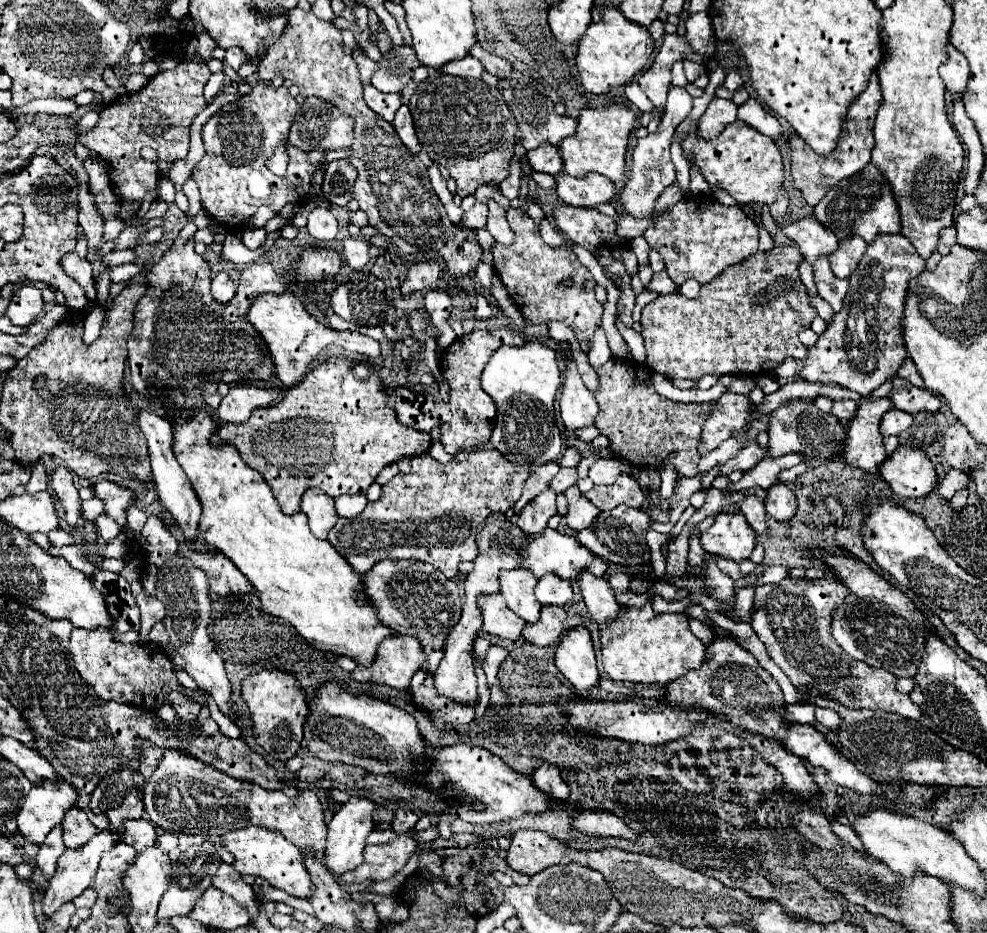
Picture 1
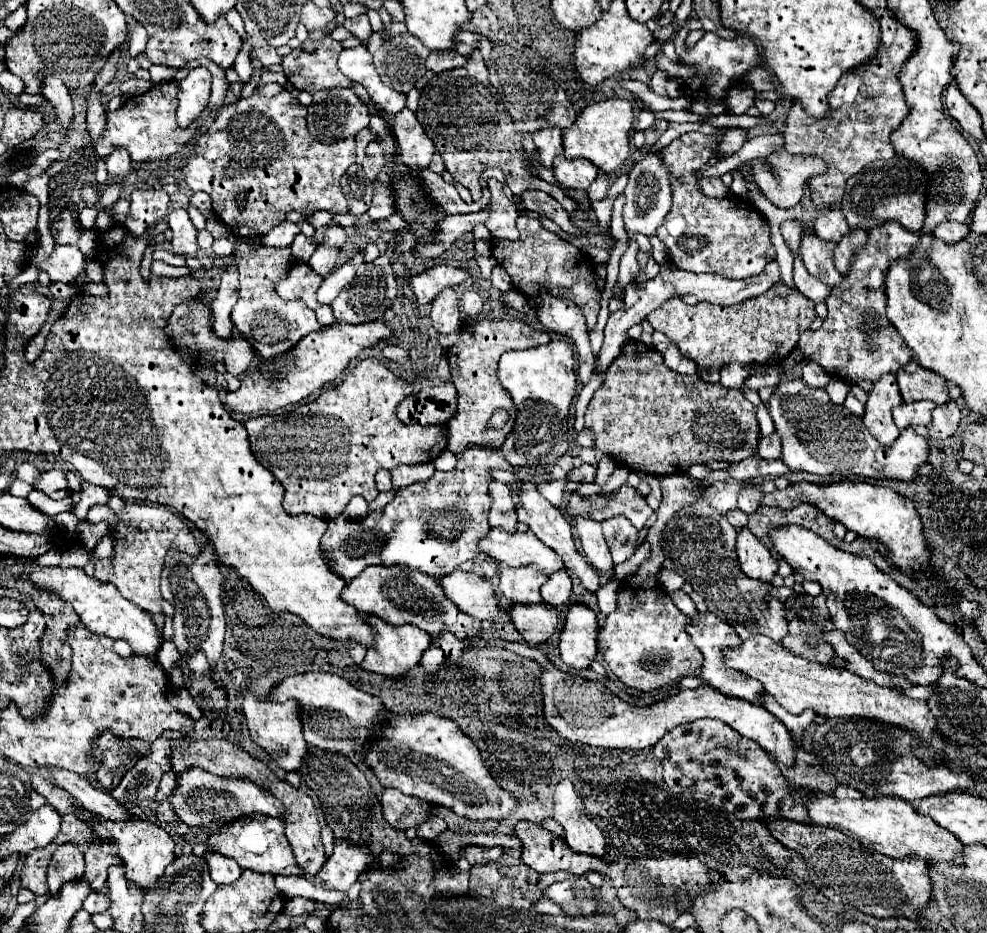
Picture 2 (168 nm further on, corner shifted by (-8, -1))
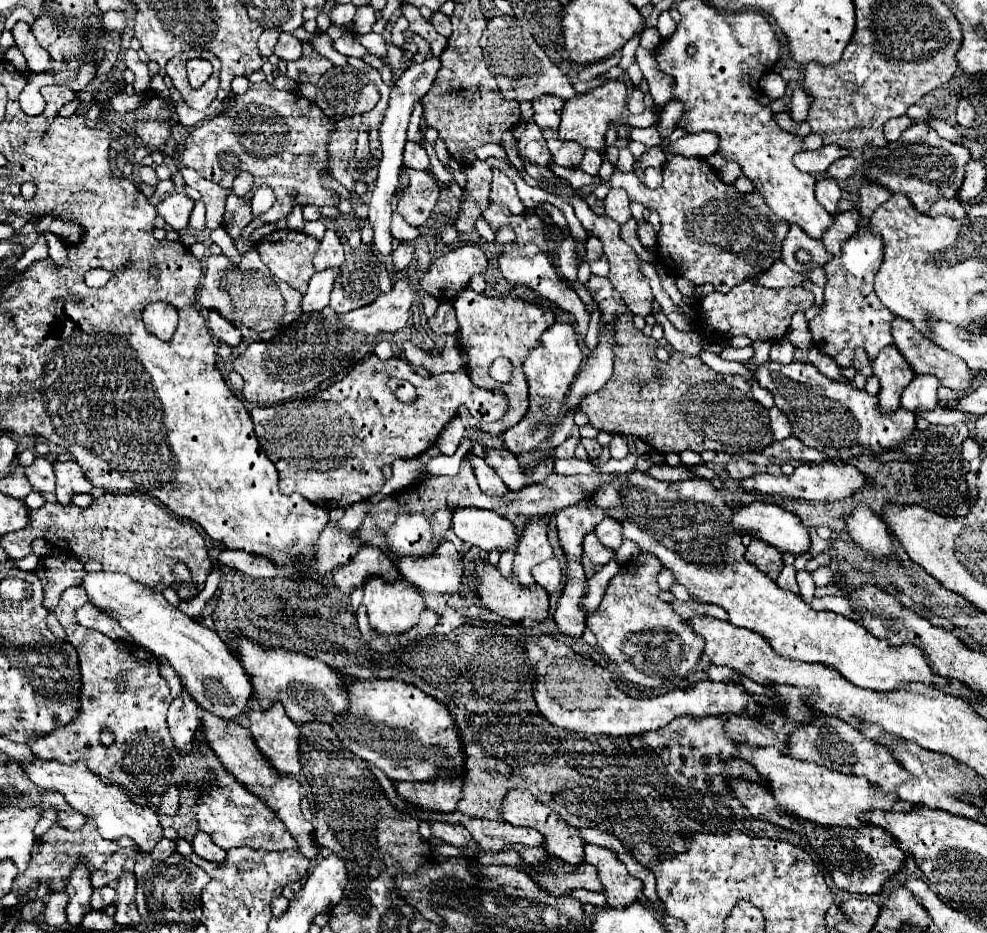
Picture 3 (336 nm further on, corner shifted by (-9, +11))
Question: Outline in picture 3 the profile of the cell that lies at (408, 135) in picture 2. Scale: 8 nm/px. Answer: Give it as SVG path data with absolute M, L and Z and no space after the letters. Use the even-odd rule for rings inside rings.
M407 141L405 153L403 153L403 165L411 167L411 169L427 171L429 169L429 157L427 157L427 153L425 153L425 149L421 145Z

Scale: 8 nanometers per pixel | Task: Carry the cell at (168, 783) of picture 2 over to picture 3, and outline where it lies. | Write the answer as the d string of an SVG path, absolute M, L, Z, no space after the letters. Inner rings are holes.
M171 789L165 795L152 795L149 801L161 809L165 815L175 815L179 809L179 791Z

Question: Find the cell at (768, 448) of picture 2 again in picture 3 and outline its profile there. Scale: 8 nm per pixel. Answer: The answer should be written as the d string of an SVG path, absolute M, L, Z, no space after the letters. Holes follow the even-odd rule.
M773 405L769 409L769 417L771 417L771 429L773 429L773 435L775 435L775 441L787 439L791 435L791 423L785 417L785 413L779 407Z

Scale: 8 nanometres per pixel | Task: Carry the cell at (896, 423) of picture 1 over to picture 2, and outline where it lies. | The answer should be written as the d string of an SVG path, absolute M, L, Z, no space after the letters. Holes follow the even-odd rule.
M916 401L916 403L902 403L894 407L894 423L898 429L908 429L914 425L928 425L930 413L936 407L932 401Z

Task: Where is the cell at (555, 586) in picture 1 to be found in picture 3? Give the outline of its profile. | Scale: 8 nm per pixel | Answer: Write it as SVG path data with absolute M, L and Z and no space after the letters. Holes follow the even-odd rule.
M549 559L545 563L539 563L531 569L531 575L535 579L537 585L541 585L545 591L555 593L561 589L561 581L563 581L563 573L561 573L561 565L557 559Z

